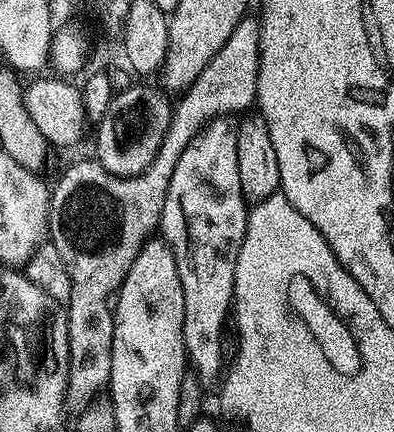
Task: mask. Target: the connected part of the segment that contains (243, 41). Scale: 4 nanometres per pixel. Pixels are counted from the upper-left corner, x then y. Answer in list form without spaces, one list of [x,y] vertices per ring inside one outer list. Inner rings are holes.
[[[245,16],[240,20],[237,28],[233,28],[229,40],[221,44],[217,56],[213,56],[213,60],[205,64],[201,76],[197,76],[193,85],[180,97],[183,99],[174,103],[169,132],[165,132],[165,140],[157,156],[153,156],[149,168],[145,168],[145,172],[128,178],[113,176],[113,172],[106,170],[99,161],[88,157],[89,159],[83,158],[80,162],[73,163],[51,190],[51,211],[47,214],[49,241],[55,245],[57,252],[61,252],[61,260],[65,260],[68,270],[71,271],[71,295],[65,303],[69,336],[69,376],[65,406],[70,413],[72,410],[72,415],[78,416],[82,413],[100,397],[99,389],[102,386],[104,389],[110,383],[115,331],[113,299],[133,260],[139,255],[139,250],[147,243],[147,239],[156,233],[159,217],[165,208],[165,192],[169,192],[169,180],[173,180],[173,168],[177,168],[181,152],[185,152],[189,140],[212,119],[235,113],[238,115],[240,112],[250,111],[256,105],[260,19],[251,17]]]

